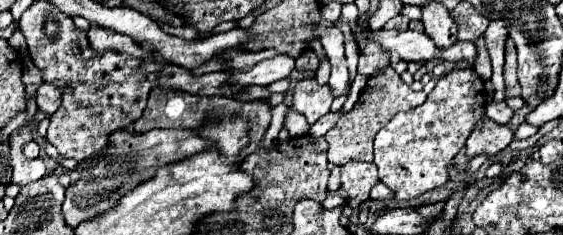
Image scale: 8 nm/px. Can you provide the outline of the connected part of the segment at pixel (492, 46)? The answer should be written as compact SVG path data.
M491 21L487 31L483 33L485 41L487 41L487 49L491 55L491 63L493 63L493 85L495 85L495 95L493 99L501 101L503 93L505 93L505 85L503 85L503 63L505 63L505 41L507 41L507 25L505 21Z

